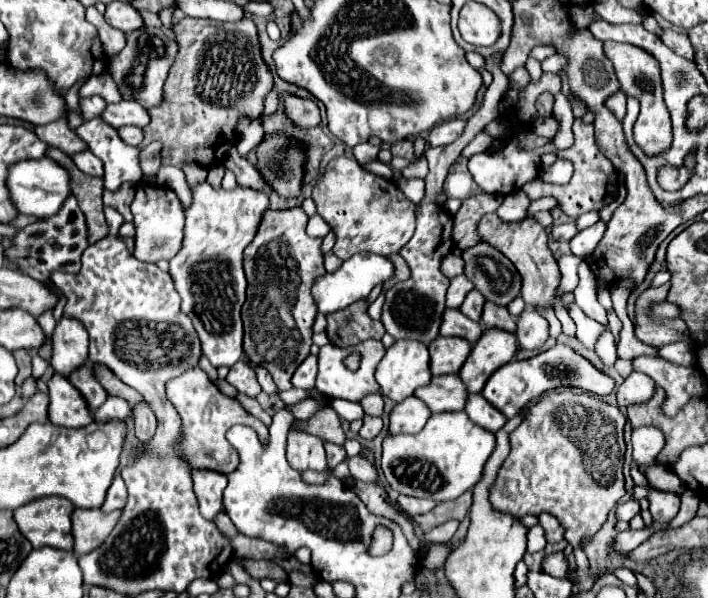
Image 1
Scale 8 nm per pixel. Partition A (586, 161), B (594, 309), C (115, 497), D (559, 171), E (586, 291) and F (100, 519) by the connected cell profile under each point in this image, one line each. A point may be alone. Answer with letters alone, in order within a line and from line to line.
A
B E
C
D
F

